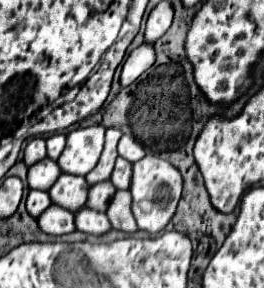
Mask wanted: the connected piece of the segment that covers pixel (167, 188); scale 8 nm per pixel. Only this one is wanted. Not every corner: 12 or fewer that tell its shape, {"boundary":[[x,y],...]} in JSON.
{"boundary":[[154,154],[134,162],[132,214],[156,234],[176,212],[182,176]]}

